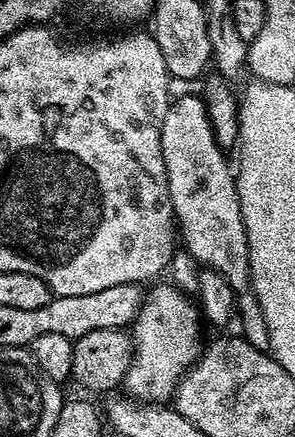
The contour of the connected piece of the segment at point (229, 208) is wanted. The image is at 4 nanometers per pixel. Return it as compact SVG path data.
M196 93L185 94L182 98L174 97L170 101L167 108L167 116L163 116L163 132L161 133L161 147L163 148L163 164L167 164L167 188L169 189L169 195L171 196L171 204L173 205L173 217L176 225L179 227L179 238L183 241L184 249L189 251L190 256L200 264L202 267L219 272L219 276L223 276L227 280L227 284L231 284L235 298L235 310L239 315L239 322L241 318L241 330L240 333L251 343L255 348L259 348L263 351L269 350L269 333L265 327L265 321L261 315L261 309L257 306L257 299L253 297L253 287L249 284L249 249L247 248L247 232L245 231L245 225L243 224L243 216L241 215L241 209L239 208L239 196L237 195L237 179L235 177L234 167L229 166L229 162L225 159L227 156L226 151L221 148L219 143L216 142L215 132L212 130L211 120L208 118L207 108L205 102L201 96Z

